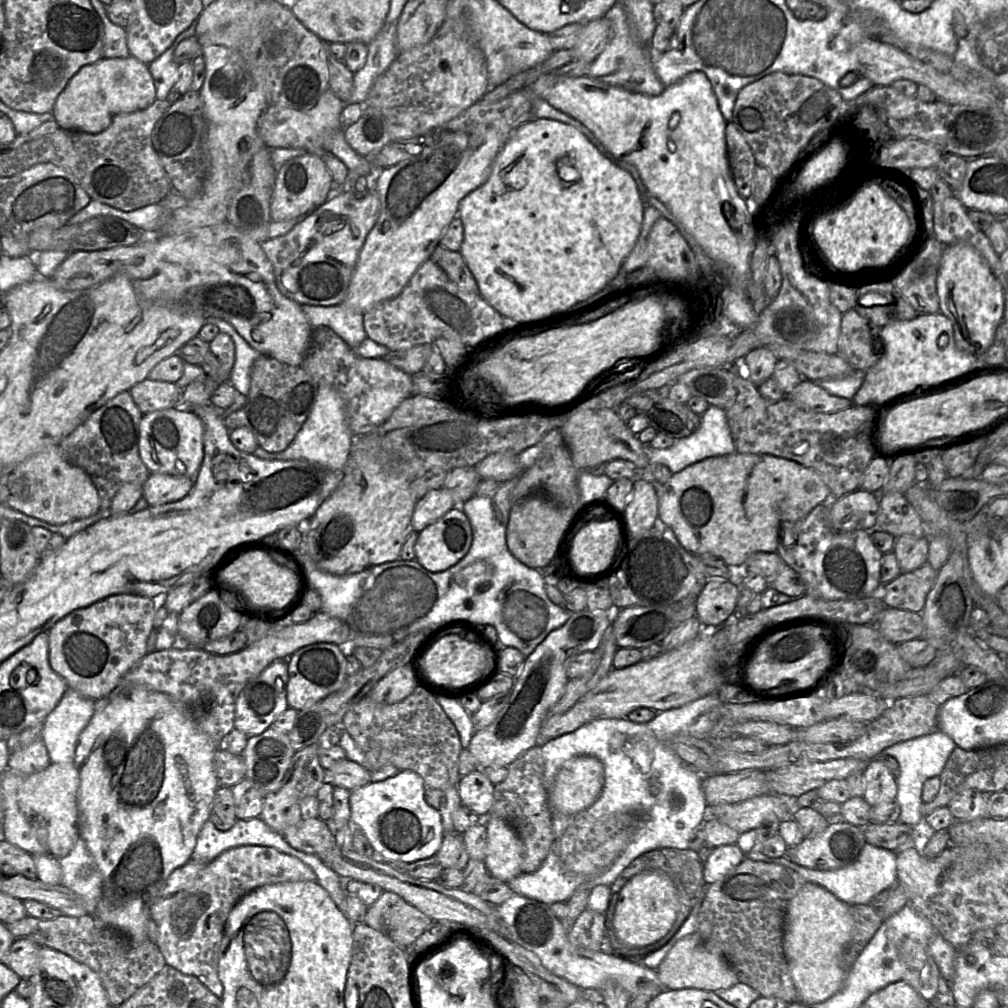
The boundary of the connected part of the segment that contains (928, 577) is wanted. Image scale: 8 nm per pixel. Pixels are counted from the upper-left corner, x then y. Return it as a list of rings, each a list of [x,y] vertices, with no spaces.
[[[926,563],[882,585],[878,595],[886,607],[921,613],[937,575],[938,571]]]

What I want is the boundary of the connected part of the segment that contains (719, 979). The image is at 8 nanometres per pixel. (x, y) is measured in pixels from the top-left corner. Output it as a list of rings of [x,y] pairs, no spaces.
[[[697,931],[677,941],[656,971],[664,990],[696,988],[715,992],[739,983],[733,968],[721,955],[714,954],[705,948]]]

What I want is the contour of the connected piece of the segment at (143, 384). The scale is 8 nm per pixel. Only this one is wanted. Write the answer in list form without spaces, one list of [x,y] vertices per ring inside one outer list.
[[[147,378],[135,384],[129,392],[143,414],[173,408],[182,402],[182,390],[172,382]]]

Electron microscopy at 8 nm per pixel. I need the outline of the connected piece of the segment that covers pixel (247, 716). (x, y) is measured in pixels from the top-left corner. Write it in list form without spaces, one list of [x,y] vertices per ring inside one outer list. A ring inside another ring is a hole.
[[[283,659],[274,661],[250,681],[236,700],[234,728],[247,737],[259,735],[267,730],[272,722],[289,707],[286,697],[288,679],[288,663],[287,659]]]

